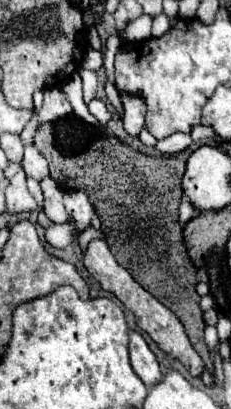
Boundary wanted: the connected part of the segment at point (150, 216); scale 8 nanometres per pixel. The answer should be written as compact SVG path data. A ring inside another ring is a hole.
M103 136L99 140L91 140L87 150L83 150L83 156L63 156L63 160L55 156L55 164L49 164L49 170L51 178L63 190L83 190L89 196L95 212L101 218L105 240L117 262L123 264L133 278L161 304L177 314L193 348L203 358L205 368L213 372L213 360L203 340L203 310L197 300L201 296L195 290L199 278L187 254L183 228L179 224L179 204L183 198L181 178L185 172L185 162L173 156L145 156L113 136ZM151 192L153 204L149 204Z

